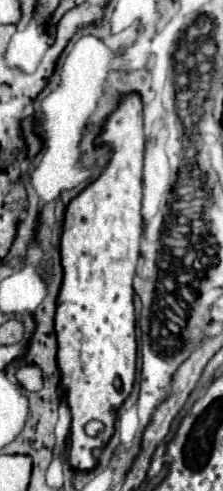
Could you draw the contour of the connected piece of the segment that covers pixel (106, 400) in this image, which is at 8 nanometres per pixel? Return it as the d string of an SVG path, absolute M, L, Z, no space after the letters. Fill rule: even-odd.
M128 96L120 102L118 110L108 116L104 132L98 142L110 144L112 158L100 178L86 186L66 208L64 234L62 234L62 268L64 280L56 308L56 338L58 338L58 370L60 392L66 396L66 404L72 414L68 462L78 472L92 472L98 464L96 452L104 448L112 434L118 408L130 396L136 378L136 318L134 318L134 290L132 280L136 274L136 262L140 256L142 238L142 160L144 160L144 134L142 134L142 102L138 96ZM90 420L100 420L104 430L98 436L88 436L84 426Z

